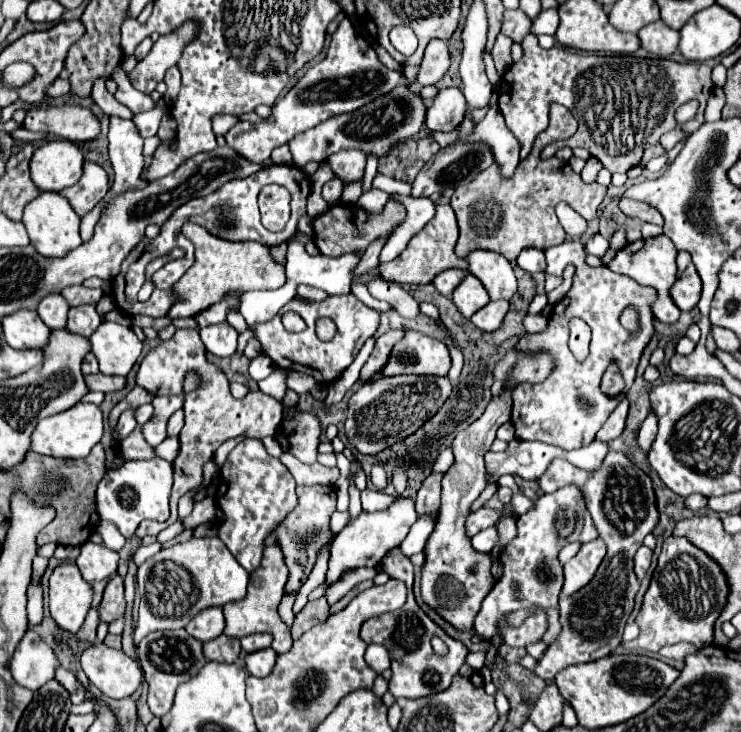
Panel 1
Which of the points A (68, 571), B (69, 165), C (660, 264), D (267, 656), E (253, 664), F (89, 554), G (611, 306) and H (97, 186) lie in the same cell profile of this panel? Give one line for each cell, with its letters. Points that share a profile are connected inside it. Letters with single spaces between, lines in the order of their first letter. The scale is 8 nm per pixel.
A
B
C
D E
F
G
H

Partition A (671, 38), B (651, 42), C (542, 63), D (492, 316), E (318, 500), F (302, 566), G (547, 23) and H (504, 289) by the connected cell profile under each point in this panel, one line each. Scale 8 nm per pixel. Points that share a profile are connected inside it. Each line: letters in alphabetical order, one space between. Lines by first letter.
A B
C
D
E F
G
H

